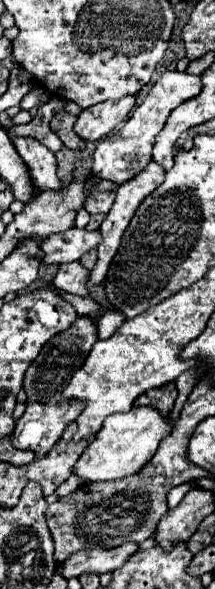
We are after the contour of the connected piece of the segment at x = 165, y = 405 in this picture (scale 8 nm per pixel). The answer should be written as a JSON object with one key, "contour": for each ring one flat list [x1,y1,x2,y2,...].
{"contour":[[168,383,166,387,162,389,150,389,148,393,140,395,136,401,134,401,134,407,142,407,142,405,148,405,148,407,154,407,160,415,168,417,172,407,174,407,174,401,176,401,176,385,174,383]]}

